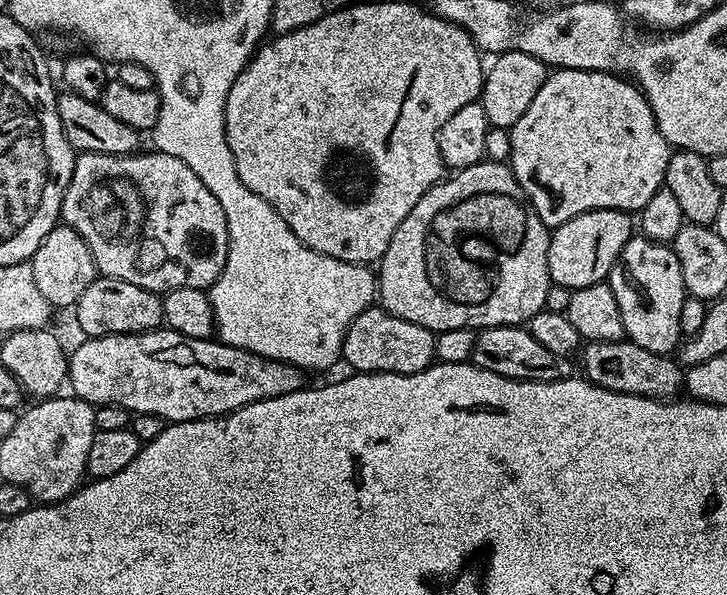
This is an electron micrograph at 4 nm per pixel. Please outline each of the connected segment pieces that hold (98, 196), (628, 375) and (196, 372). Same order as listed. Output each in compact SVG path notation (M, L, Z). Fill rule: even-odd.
M144 150L139 154L130 156L80 152L74 162L74 170L70 174L70 182L66 186L60 215L63 223L76 231L88 244L88 249L94 258L96 270L100 276L109 276L122 282L134 282L134 286L142 286L146 290L157 294L178 290L182 286L207 290L212 287L212 283L218 278L218 274L222 274L222 270L226 266L228 231L226 230L226 214L222 210L222 206L218 206L218 198L214 198L214 194L210 194L210 190L206 190L206 186L202 186L198 174L194 174L194 170L190 170L190 166L186 166L186 162L182 162L165 152L155 150L147 152L147 150Z
M627 338L618 342L587 341L579 356L586 379L606 390L666 400L679 397L684 388L685 369L671 355L659 356L654 350L642 350L642 346Z
M166 326L152 332L135 332L125 336L93 336L71 349L67 383L80 399L93 406L117 404L130 414L154 414L165 422L177 424L187 420L207 420L210 416L227 416L229 412L254 402L269 400L282 394L294 394L306 384L303 368L295 368L281 360L267 360L253 352L221 344L219 339L186 338Z

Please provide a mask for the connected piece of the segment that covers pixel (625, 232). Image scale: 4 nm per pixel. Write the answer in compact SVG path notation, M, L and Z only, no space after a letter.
M609 208L590 210L586 214L578 214L578 218L570 218L570 222L562 222L562 226L551 229L548 238L550 242L548 269L552 283L571 289L605 283L612 272L614 262L622 254L622 246L626 246L626 242L633 234L633 217L627 212L619 212Z

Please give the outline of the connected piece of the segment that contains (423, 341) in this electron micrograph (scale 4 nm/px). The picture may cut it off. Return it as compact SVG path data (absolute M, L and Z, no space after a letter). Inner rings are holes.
M373 306L362 310L346 329L343 363L348 363L353 373L389 372L390 374L418 374L432 367L436 360L436 333L426 326L406 322L385 308Z

